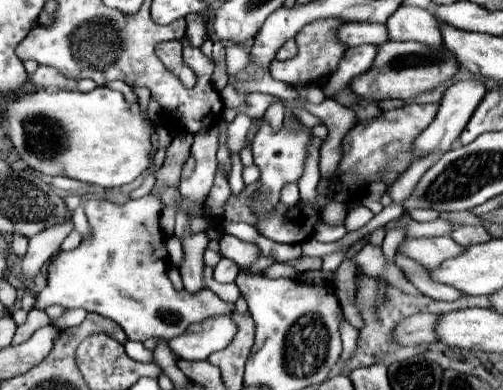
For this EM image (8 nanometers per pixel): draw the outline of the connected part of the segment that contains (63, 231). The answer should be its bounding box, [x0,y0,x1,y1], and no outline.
[23,217,73,277]

